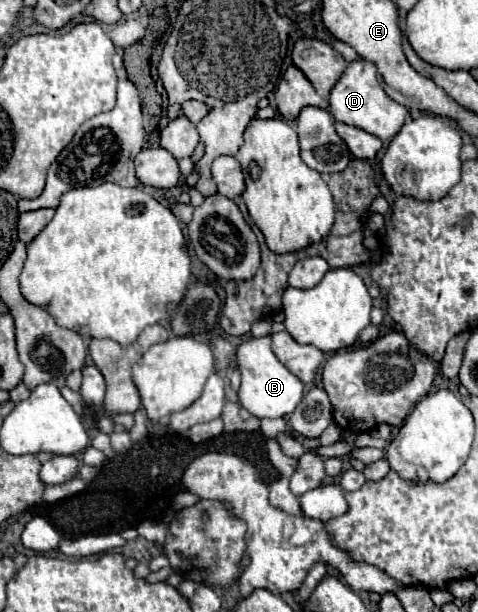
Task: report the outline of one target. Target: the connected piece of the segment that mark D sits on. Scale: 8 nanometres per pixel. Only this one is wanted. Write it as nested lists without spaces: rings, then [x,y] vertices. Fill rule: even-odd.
[[[362,59],[350,63],[348,69],[344,71],[344,75],[340,77],[340,81],[336,83],[336,87],[332,89],[330,111],[332,111],[332,117],[336,121],[342,121],[346,125],[364,129],[366,133],[378,137],[384,143],[388,143],[400,131],[400,127],[404,125],[406,115],[408,115],[408,109],[404,105],[392,101],[384,93],[382,85],[376,77],[376,65],[368,63],[368,61],[362,61]]]

